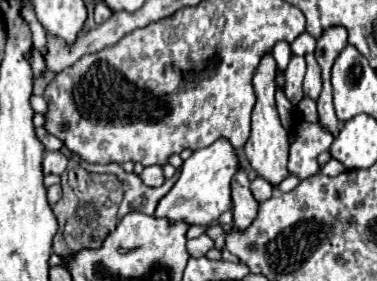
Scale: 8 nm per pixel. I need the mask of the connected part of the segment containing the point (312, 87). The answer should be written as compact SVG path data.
M306 55L306 63L308 63L308 71L306 71L306 79L304 79L304 95L316 101L320 95L320 89L322 89L320 67L318 67L314 55Z

